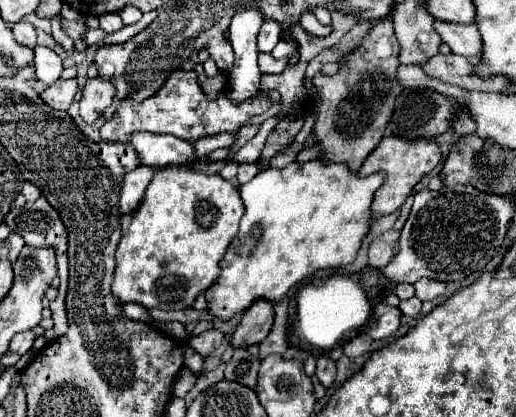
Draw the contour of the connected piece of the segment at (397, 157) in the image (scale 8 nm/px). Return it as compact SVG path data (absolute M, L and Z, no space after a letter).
M398 136L382 138L382 142L374 148L372 156L368 156L368 160L362 164L362 168L360 168L360 172L358 172L358 176L368 176L368 174L374 174L374 172L384 172L384 174L386 174L386 180L384 180L384 184L376 190L374 200L372 200L372 206L370 206L372 220L396 212L396 210L404 204L404 200L410 196L412 188L414 188L432 168L436 168L438 162L440 162L440 148L438 148L436 140L432 140L432 138L430 138L430 140L424 140L424 138L418 138L418 140L404 140L404 138L398 138Z

